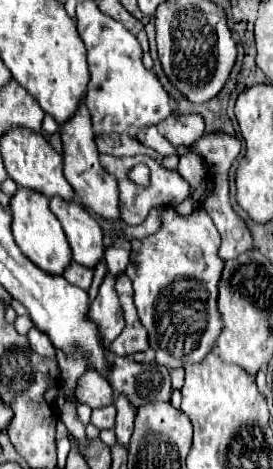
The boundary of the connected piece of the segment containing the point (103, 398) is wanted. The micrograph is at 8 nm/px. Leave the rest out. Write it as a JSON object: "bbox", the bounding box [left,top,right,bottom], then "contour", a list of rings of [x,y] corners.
{"bbox":[75,370,113,408],"contour":[[[87,370],[77,380],[75,398],[77,398],[77,402],[87,404],[91,408],[101,408],[101,406],[113,404],[113,390],[105,376],[101,376],[95,370]]]}

